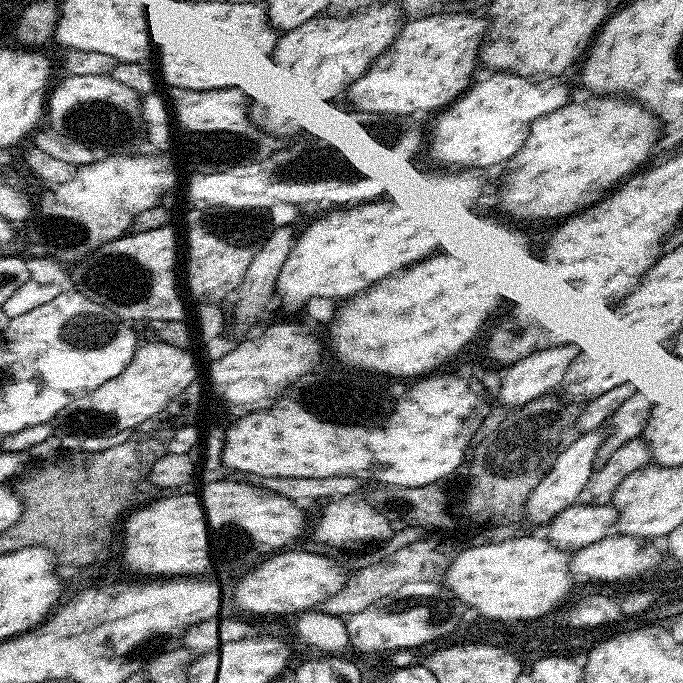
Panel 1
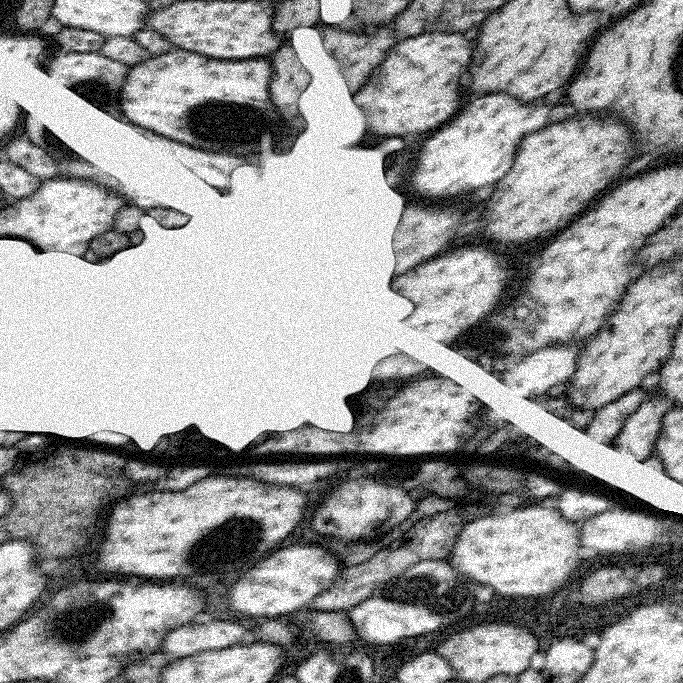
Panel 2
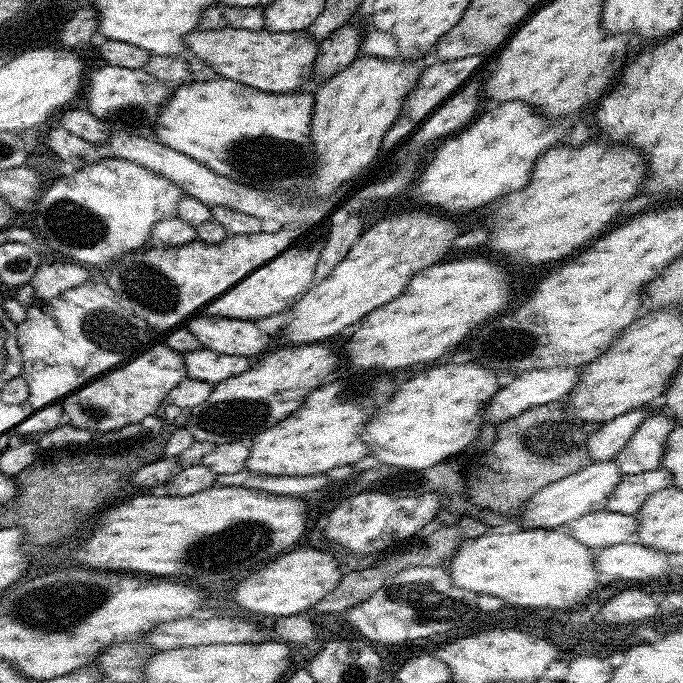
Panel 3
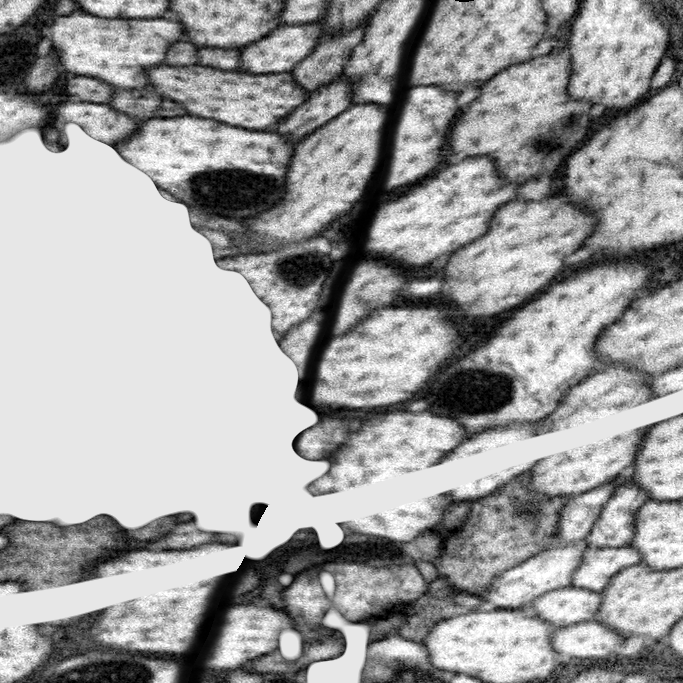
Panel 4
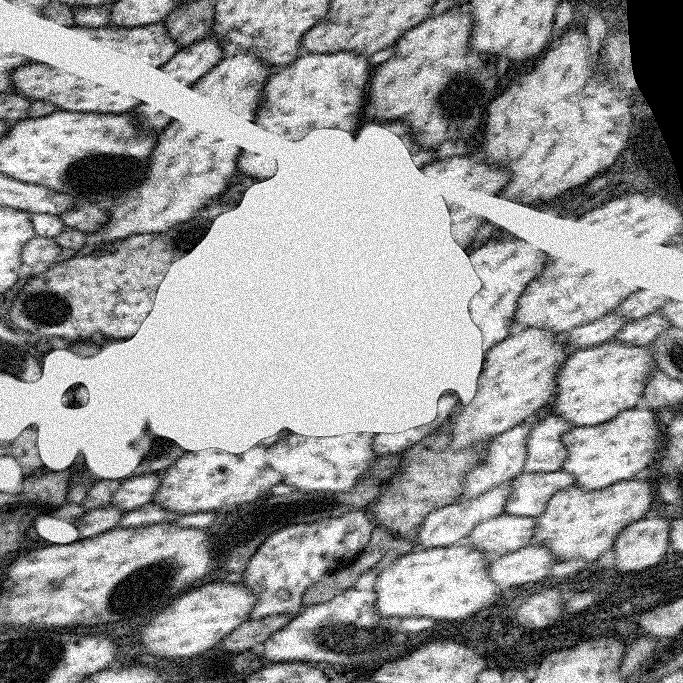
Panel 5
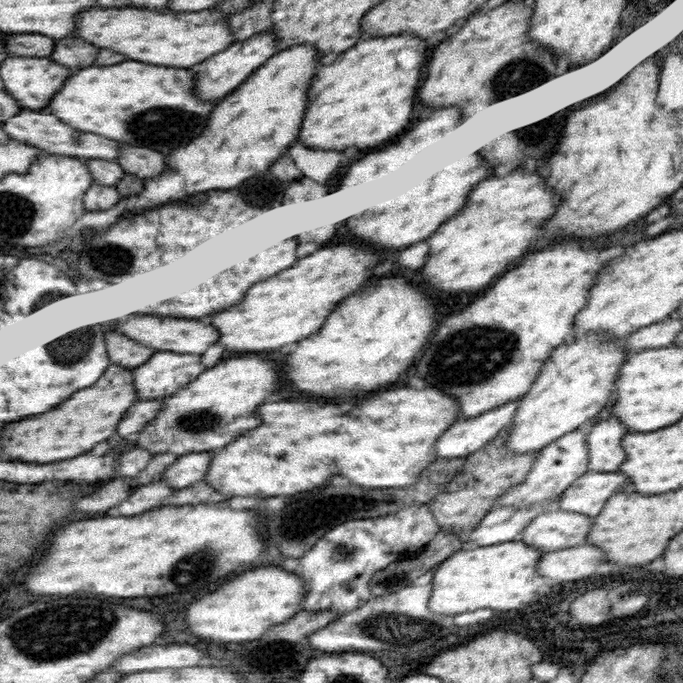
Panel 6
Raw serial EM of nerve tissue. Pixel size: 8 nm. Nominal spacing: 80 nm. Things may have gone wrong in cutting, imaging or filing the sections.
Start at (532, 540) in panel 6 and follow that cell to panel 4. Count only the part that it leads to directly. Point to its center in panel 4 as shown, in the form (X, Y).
(573, 606)

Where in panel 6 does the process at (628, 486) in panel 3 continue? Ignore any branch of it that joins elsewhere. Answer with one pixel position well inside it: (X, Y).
(589, 495)

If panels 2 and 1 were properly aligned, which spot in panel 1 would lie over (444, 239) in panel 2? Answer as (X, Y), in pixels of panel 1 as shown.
(416, 247)

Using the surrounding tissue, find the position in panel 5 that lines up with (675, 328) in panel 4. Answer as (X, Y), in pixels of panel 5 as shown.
(600, 278)

